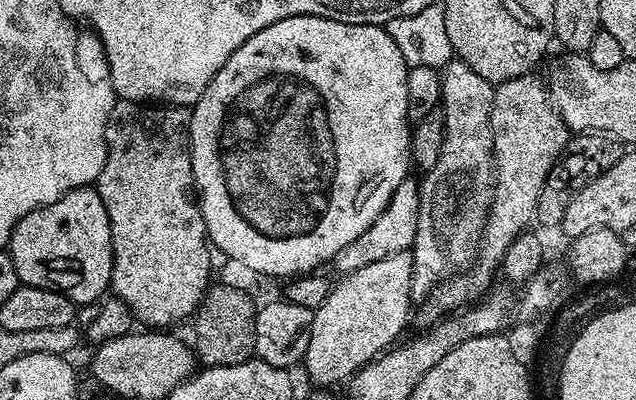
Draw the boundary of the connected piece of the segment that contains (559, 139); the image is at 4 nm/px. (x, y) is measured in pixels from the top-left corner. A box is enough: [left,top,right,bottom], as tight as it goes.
[419,72,570,323]

